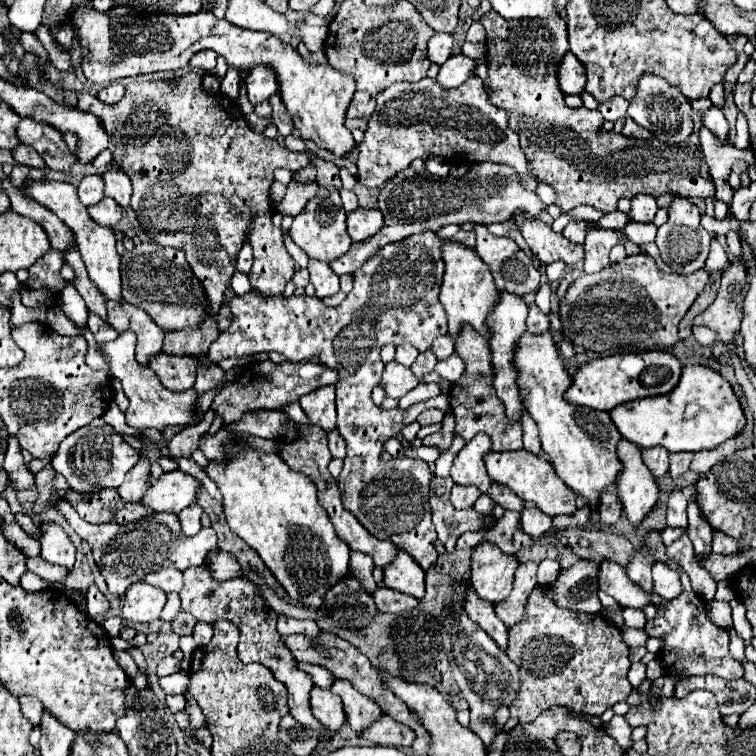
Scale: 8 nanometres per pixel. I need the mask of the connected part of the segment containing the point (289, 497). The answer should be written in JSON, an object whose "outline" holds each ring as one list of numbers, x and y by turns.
{"outline":[[242,437,222,443,228,451,224,461,208,461,204,471,224,495,228,525,266,563,294,601,320,607,324,593,348,575,350,547,336,535,326,511,318,505,314,483,292,471,276,453,250,447]]}

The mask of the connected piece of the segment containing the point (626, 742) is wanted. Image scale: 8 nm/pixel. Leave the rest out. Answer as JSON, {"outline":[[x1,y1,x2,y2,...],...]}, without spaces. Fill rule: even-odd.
{"outline":[[614,715,614,717,610,719,610,723,604,725,604,729,606,729,606,733,608,733,622,749,630,749,630,747,632,747,632,743,630,743,630,733,632,733,632,729,630,729,630,725,626,723,624,717]]}

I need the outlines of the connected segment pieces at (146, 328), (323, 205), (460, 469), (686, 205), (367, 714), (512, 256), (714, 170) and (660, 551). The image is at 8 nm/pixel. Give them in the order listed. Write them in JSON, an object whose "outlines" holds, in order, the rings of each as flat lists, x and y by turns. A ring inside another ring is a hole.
{"outlines":[[[106,301,108,307,108,323,116,331,134,331,138,335,136,343,136,359,140,363,148,363,150,355,162,351,164,331,142,311,126,301]],[[320,189,314,199,306,205,306,209,294,217,294,223,290,227,290,237,292,241,306,251,310,259,322,261,322,263,332,263,338,257,342,257,350,245,352,239,346,231,346,213,340,201,340,195,336,189]],[[478,433,470,443,462,447,462,451,454,457,450,477,458,485,476,485,482,493,490,487,490,477,484,467,484,455,490,453,490,437,486,433]],[[672,193,672,203,668,205,668,221,662,227,658,227,658,235,656,235,656,245,660,249,662,261,674,273,680,273,680,275,694,273,696,269,704,267,704,261,710,251,710,241,712,241,710,233,700,225,698,207,688,197]],[[334,679,330,691,342,697,348,723,356,733,366,729,370,723,374,723,374,719,378,719,378,715,382,715,382,709,372,699,354,689,352,683,348,683,346,679]],[[476,225,474,231,476,231,476,247,474,249,490,265,498,289,506,289,506,291,510,291,510,293,514,293,518,297,524,297,528,293,534,293,540,287,540,273,538,273,538,269,532,265,532,259,526,257,526,253,520,251,518,245,512,239,496,237,484,225]],[[702,127,700,129,700,141,702,141,702,151,706,157,706,163,710,167,710,175,716,181,716,197,724,201,726,205,732,203,732,187,728,183,728,175,732,173,732,163,736,159,746,157,746,151,740,151,736,147,730,147,730,143,720,141,710,129]],[[648,531,644,537,644,545,640,549,636,549,634,555,630,557,630,561,626,565,626,573,632,581,642,585,642,589,652,591,650,567,656,561,664,561,664,563,672,565,672,561,666,557,666,545,662,543,660,531]]]}

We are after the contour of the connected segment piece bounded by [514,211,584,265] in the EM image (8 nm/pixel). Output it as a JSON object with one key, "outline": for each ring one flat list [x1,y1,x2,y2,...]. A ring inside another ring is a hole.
{"outline":[[516,211,514,221,520,227,534,257,538,257,544,265,558,259,562,259,566,265,576,265,578,261,582,261,584,247,572,245,562,233,554,233,540,219,528,219,524,211]]}

